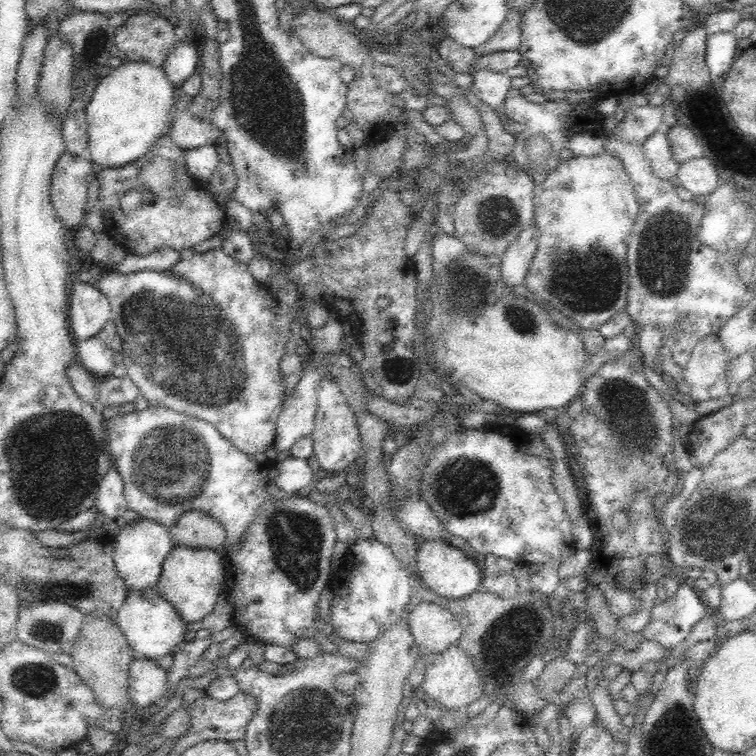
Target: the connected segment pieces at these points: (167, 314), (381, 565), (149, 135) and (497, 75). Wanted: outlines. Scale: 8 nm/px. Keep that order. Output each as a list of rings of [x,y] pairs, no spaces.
[[[222,248],[194,254],[190,260],[180,260],[172,269],[165,270],[165,272],[143,271],[134,272],[130,275],[110,272],[110,274],[104,274],[104,276],[100,274],[100,280],[96,276],[92,284],[109,300],[112,321],[115,323],[118,336],[121,336],[122,339],[121,353],[124,355],[123,363],[127,367],[127,375],[139,388],[139,394],[142,394],[150,405],[165,406],[170,410],[186,413],[191,417],[214,424],[226,440],[229,440],[238,450],[245,452],[247,455],[261,457],[265,450],[273,446],[276,438],[278,415],[287,396],[284,393],[284,374],[280,369],[280,364],[286,353],[286,342],[291,336],[290,326],[302,311],[300,303],[294,304],[292,308],[282,306],[277,299],[277,292],[272,292],[268,283],[257,282],[253,278],[253,274],[250,273],[248,265],[228,256],[222,251]]]
[[[374,537],[366,540],[356,540],[341,558],[341,563],[332,571],[327,582],[334,596],[331,601],[329,624],[333,628],[333,638],[350,640],[350,642],[372,642],[379,632],[385,631],[392,623],[397,623],[410,602],[415,599],[410,575],[396,558],[396,555]]]
[[[124,60],[124,63],[118,66],[115,69],[108,70],[106,76],[101,77],[96,82],[96,88],[93,96],[91,97],[91,101],[86,106],[86,122],[87,133],[89,138],[88,143],[88,157],[93,162],[94,166],[99,168],[122,168],[128,166],[130,163],[136,162],[142,156],[146,154],[146,152],[150,152],[152,148],[154,148],[158,138],[162,136],[165,132],[169,130],[170,122],[172,120],[172,110],[174,109],[174,104],[177,99],[178,89],[167,79],[166,73],[164,69],[158,65],[148,64],[146,62],[138,62],[138,61],[130,61]]]
[[[480,70],[473,74],[473,83],[466,92],[474,94],[481,102],[486,102],[490,108],[501,113],[505,98],[511,89],[511,80],[512,77],[507,72]]]

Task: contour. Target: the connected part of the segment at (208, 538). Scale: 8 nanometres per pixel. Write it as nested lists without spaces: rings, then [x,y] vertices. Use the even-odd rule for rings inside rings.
[[[198,510],[182,513],[181,517],[167,527],[173,546],[222,550],[227,539],[225,527],[217,520]]]

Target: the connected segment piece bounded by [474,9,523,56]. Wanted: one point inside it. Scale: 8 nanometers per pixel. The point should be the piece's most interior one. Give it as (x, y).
(508, 37)

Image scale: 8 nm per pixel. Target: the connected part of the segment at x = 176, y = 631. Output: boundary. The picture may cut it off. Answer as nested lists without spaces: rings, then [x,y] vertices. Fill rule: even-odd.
[[[155,587],[144,588],[144,590],[130,589],[129,595],[126,596],[124,604],[114,619],[124,633],[134,655],[139,658],[160,660],[162,656],[172,654],[172,650],[176,649],[182,637],[190,636],[186,629],[187,624],[173,606],[161,598]],[[150,590],[154,590],[154,594]],[[144,592],[148,592],[148,594],[144,594]]]

